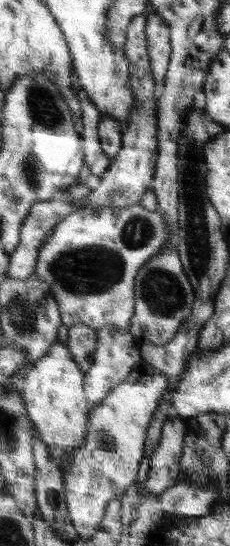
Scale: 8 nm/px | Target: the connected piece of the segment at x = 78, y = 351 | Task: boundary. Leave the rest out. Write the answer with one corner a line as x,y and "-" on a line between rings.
78,323
68,329
66,345
71,349
74,360
82,371
88,371
96,357
96,335
93,327
88,324

